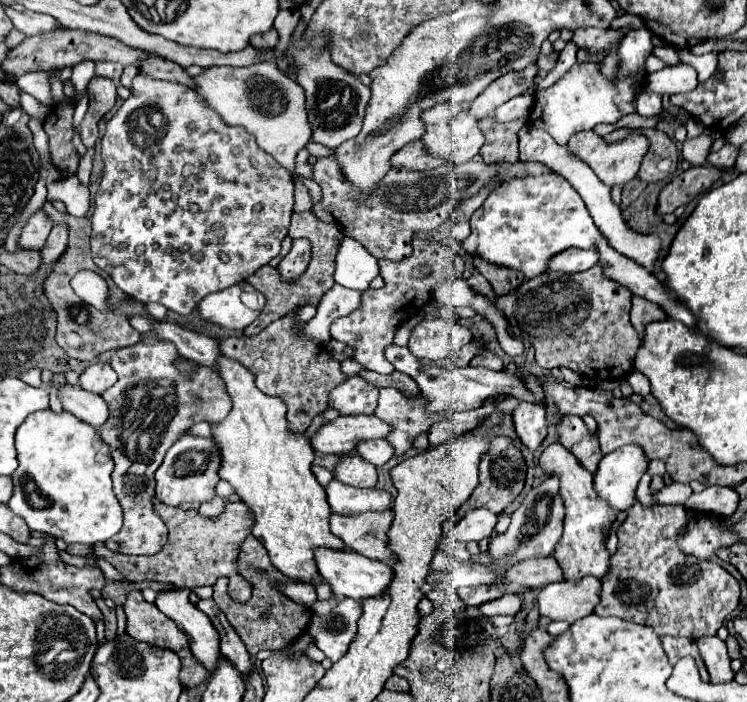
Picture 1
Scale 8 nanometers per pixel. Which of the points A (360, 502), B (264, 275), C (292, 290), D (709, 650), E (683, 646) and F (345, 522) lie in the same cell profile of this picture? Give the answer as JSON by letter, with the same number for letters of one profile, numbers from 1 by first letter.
{"A":1,"B":2,"C":2,"D":3,"E":4,"F":5}

